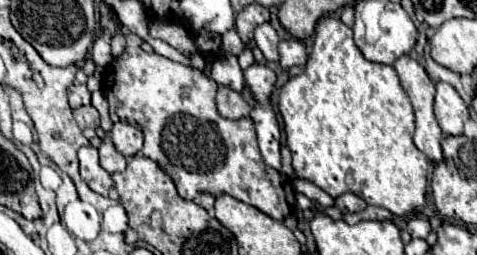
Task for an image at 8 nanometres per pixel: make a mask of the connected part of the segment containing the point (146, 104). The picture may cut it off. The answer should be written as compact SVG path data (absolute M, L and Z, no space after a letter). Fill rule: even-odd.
M127 32L125 38L125 52L105 68L103 94L107 98L109 92L111 112L121 120L141 126L145 134L141 152L171 176L183 200L195 200L201 194L215 198L229 194L281 222L291 212L281 184L283 176L273 168L267 170L259 154L251 118L227 120L219 116L215 106L215 80L197 68L183 66L155 52L143 52L143 40L133 32Z

